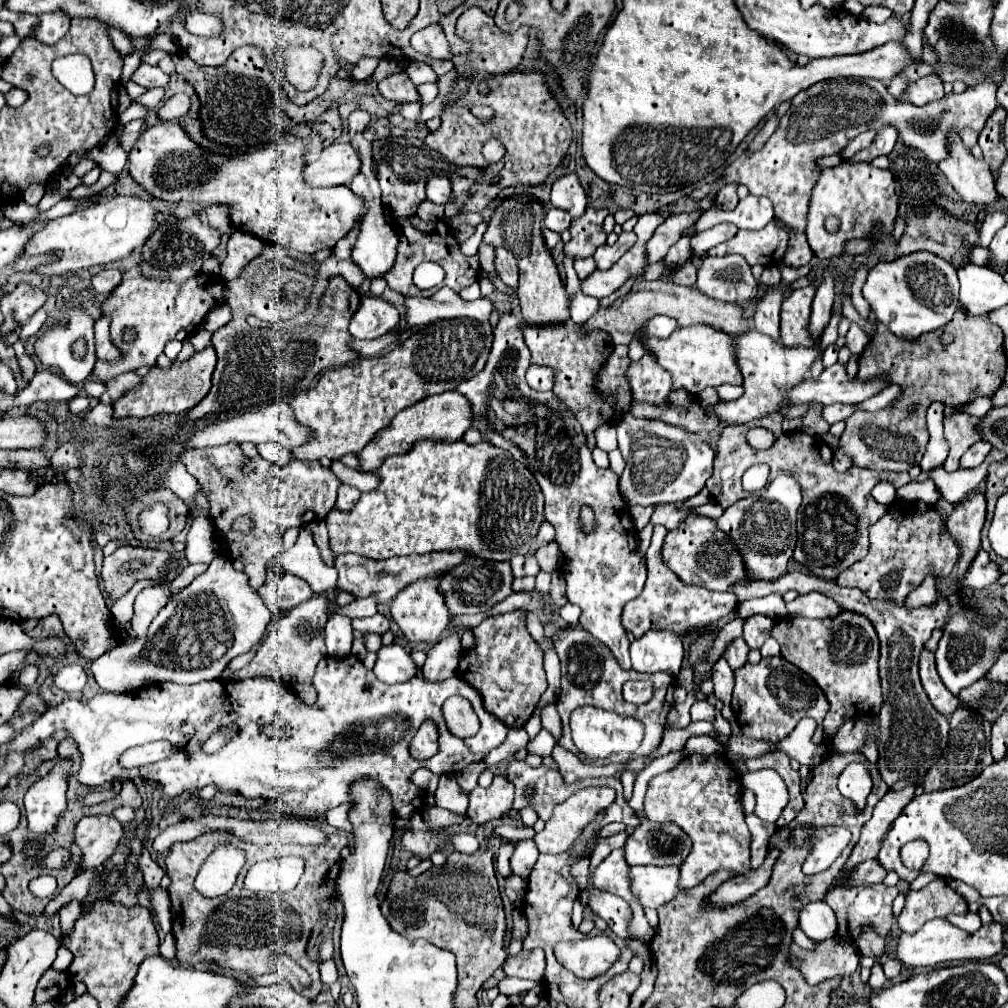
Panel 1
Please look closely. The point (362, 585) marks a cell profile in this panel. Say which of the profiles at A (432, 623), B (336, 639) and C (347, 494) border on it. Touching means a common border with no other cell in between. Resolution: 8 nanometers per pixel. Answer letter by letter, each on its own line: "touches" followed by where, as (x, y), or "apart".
A: touches (408, 585)
B: apart
C: apart

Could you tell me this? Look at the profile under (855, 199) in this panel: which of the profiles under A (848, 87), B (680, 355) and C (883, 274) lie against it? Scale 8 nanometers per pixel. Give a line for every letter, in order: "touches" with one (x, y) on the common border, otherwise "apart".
A: touches (808, 213)
B: apart
C: apart

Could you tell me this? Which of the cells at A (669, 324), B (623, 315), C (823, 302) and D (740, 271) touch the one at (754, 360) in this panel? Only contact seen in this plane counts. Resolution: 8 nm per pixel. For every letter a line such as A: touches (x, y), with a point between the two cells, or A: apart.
A: apart
B: touches (741, 332)
C: touches (826, 325)
D: apart

